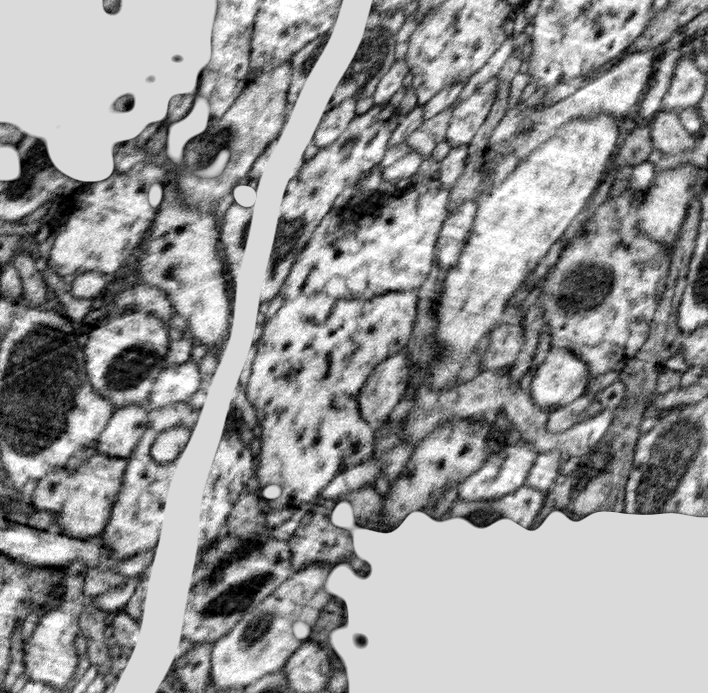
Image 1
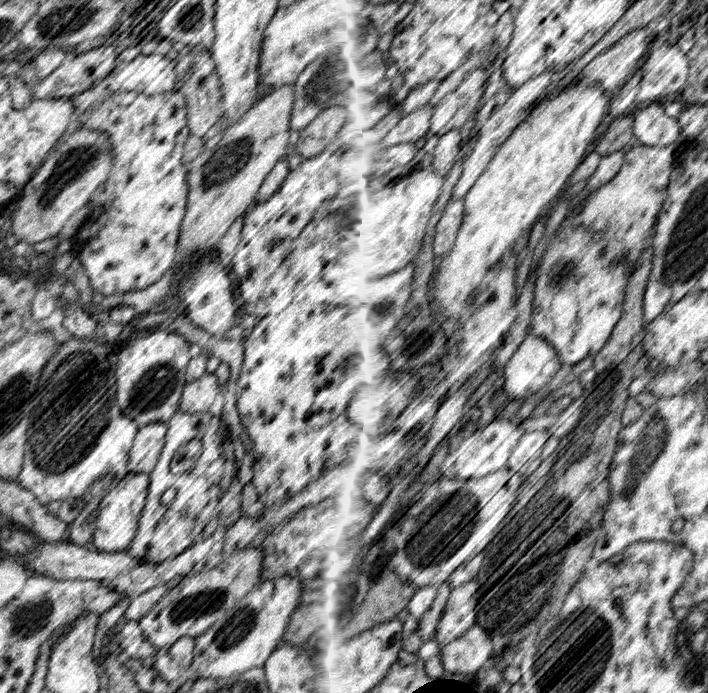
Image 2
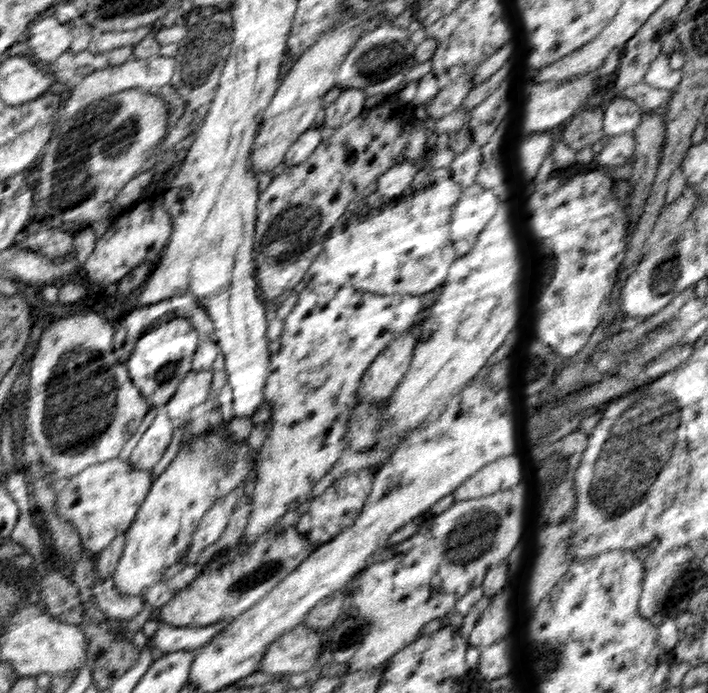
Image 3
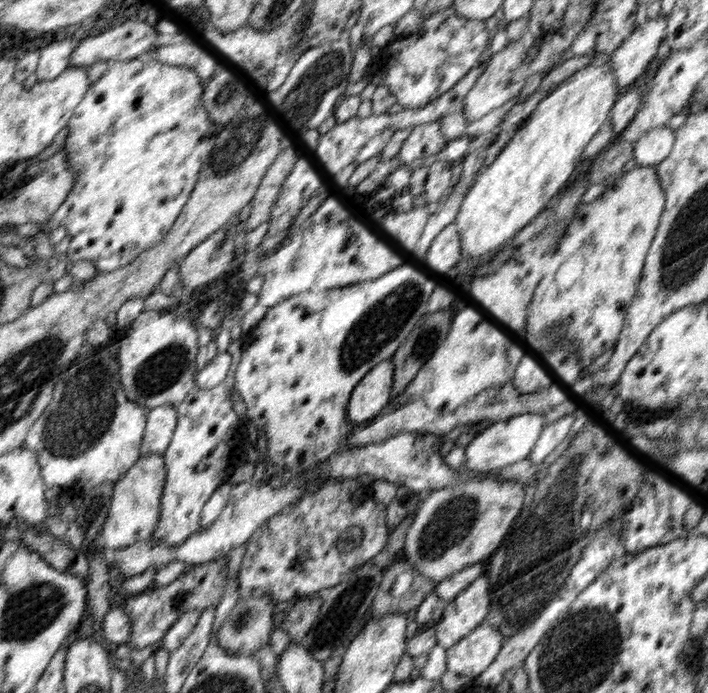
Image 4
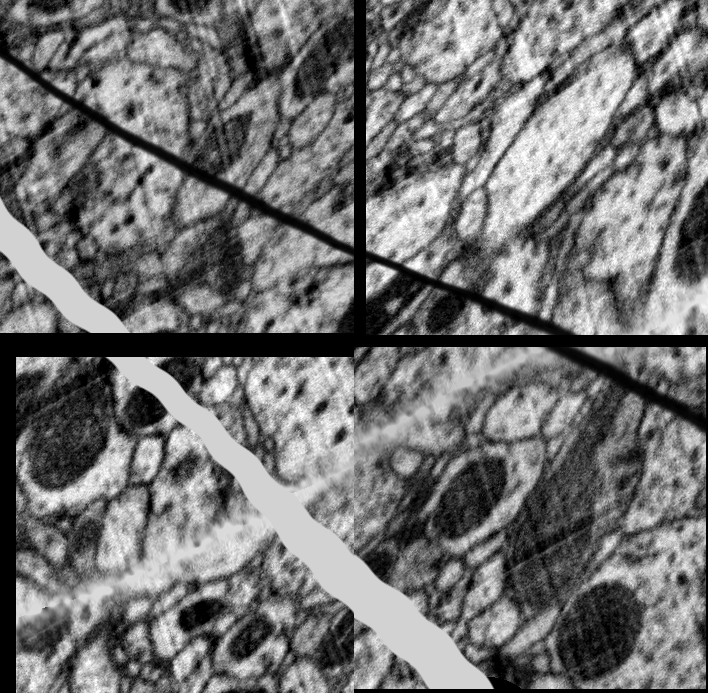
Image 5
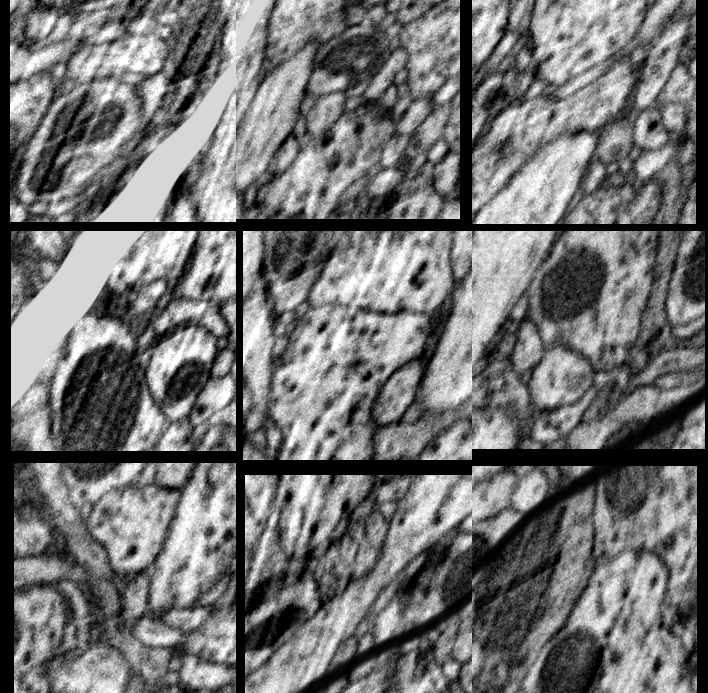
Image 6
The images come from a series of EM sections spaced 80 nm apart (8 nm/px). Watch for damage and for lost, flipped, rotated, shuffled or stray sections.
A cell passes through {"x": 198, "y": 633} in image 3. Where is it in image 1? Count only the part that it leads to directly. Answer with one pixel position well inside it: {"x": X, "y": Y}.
{"x": 126, "y": 632}

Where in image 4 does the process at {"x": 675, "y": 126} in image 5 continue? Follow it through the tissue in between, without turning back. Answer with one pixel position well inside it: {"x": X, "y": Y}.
{"x": 655, "y": 147}

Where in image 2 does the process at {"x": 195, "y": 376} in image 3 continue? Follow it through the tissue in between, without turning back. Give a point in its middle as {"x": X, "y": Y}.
{"x": 199, "y": 396}

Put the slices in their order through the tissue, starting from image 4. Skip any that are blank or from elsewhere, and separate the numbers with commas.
4, 5, 2, 1, 6, 3

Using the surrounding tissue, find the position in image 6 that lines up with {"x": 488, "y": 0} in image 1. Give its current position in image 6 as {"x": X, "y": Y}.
{"x": 482, "y": 6}

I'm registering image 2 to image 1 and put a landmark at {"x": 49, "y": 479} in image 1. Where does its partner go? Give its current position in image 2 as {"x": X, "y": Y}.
{"x": 74, "y": 496}

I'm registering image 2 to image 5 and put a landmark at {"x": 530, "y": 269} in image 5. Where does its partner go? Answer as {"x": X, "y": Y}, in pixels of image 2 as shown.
{"x": 513, "y": 279}

